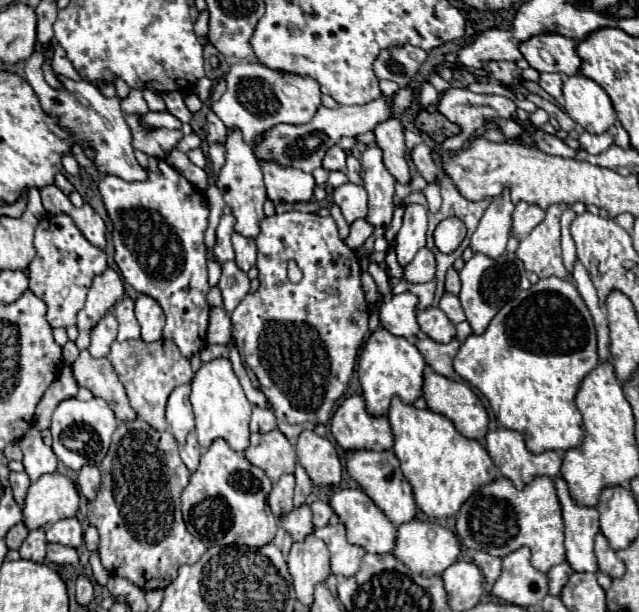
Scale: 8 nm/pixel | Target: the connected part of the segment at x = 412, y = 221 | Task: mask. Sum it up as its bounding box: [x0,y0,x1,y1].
[397,205,427,267]

